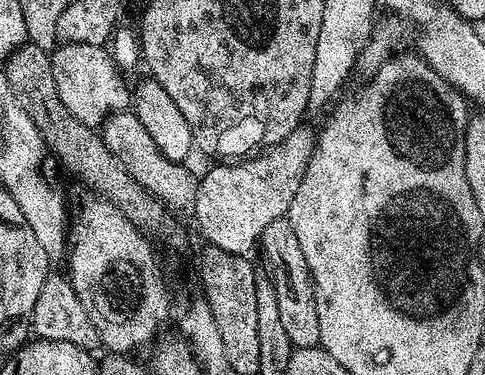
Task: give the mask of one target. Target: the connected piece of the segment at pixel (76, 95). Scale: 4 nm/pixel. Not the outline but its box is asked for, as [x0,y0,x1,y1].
[51,44,134,128]

